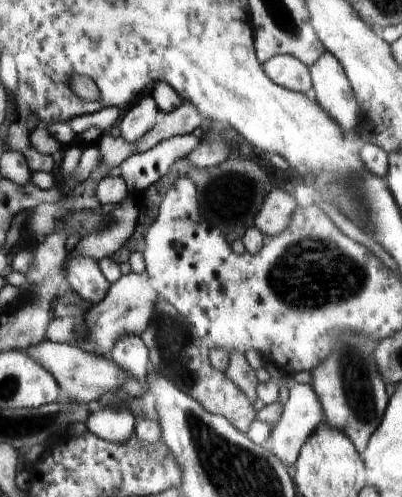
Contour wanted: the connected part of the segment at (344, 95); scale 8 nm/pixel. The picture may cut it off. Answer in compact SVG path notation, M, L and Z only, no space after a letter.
M327 52L310 68L310 77L322 109L342 132L353 131L363 111L342 63Z

